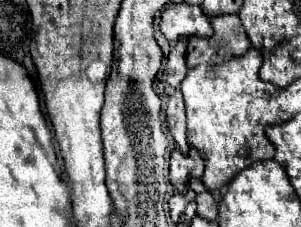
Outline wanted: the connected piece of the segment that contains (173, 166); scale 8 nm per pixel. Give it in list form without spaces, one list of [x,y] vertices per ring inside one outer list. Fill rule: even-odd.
[[[178,148],[172,152],[170,158],[170,182],[178,192],[186,192],[188,190],[188,180],[196,176],[202,176],[202,160],[184,156]]]

